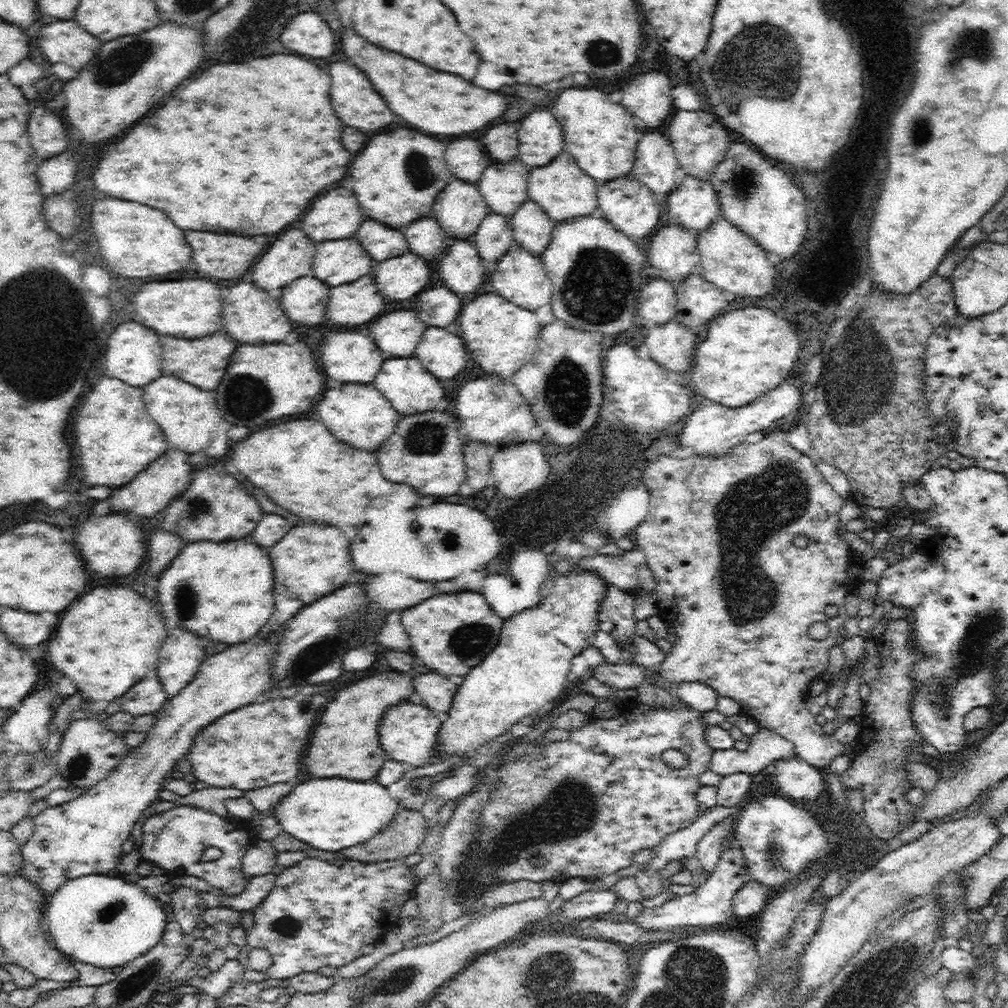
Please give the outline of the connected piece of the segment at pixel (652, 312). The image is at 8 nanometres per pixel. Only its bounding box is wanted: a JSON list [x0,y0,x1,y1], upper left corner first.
[637,273,677,324]

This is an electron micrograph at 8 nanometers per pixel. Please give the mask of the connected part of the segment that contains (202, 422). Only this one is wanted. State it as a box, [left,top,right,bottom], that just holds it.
[143,374,232,456]

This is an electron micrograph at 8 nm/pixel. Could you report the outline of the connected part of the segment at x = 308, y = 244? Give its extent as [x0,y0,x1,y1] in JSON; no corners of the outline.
[252,228,317,293]

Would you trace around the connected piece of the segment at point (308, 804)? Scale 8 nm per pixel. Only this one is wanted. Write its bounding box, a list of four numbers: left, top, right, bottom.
[261,780,402,853]

